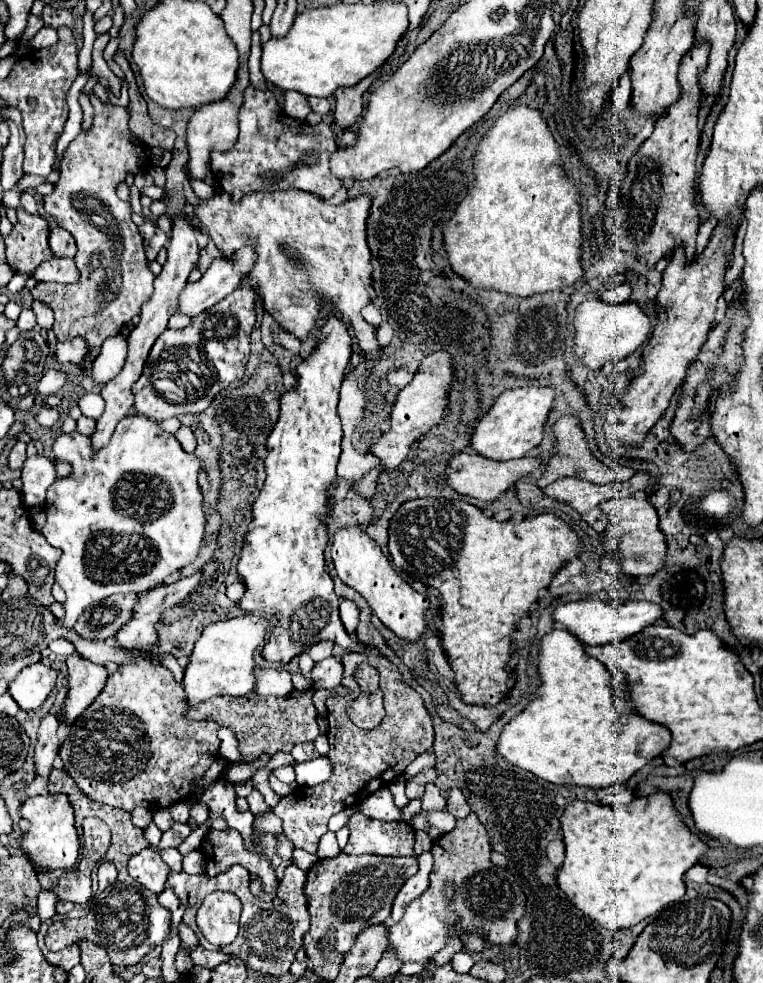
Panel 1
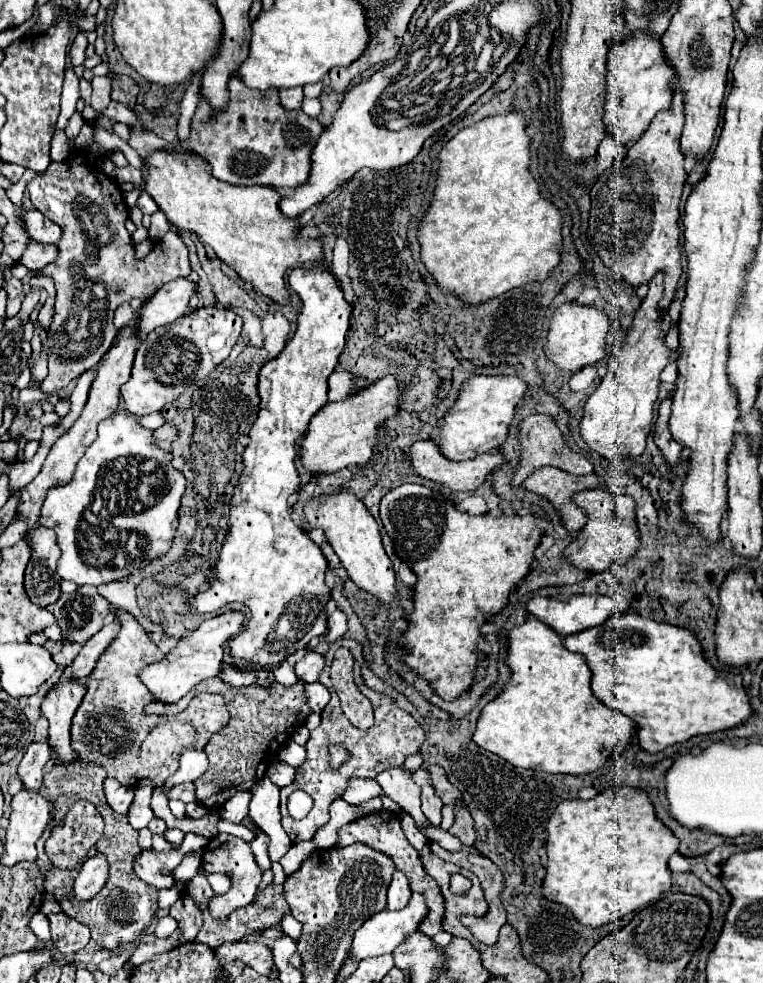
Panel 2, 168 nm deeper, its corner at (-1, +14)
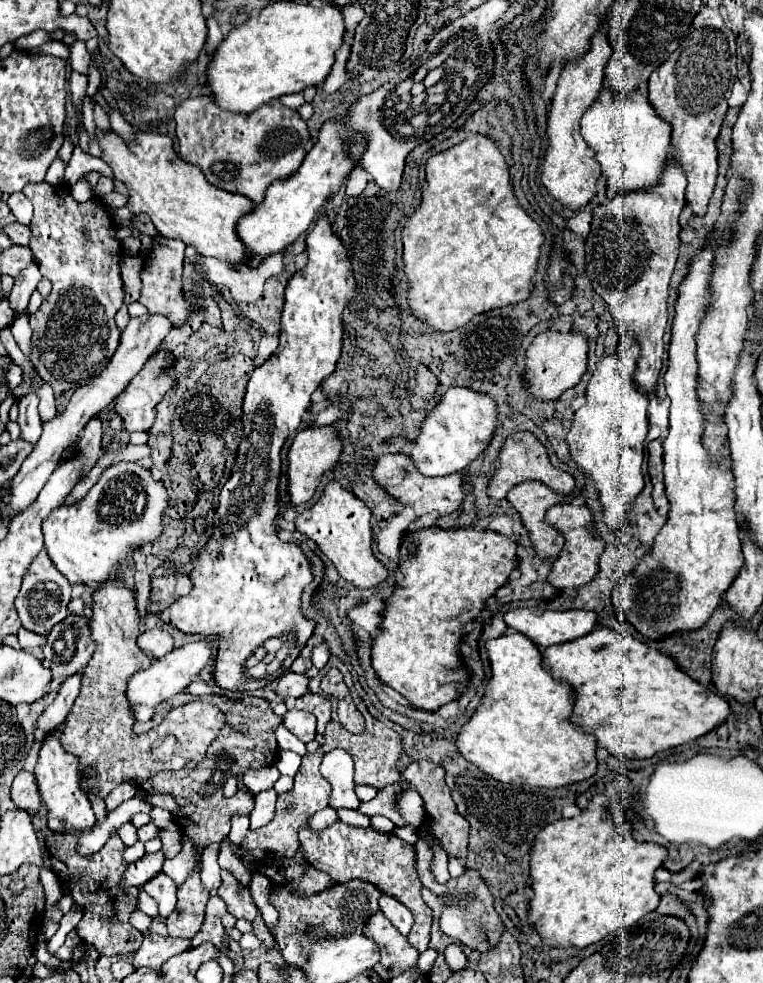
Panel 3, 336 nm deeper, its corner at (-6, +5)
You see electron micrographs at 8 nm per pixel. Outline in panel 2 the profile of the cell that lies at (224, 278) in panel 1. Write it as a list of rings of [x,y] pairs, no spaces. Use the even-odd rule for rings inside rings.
[[[175,278],[169,284],[161,286],[141,310],[139,336],[145,336],[155,328],[171,324],[179,316],[185,316],[191,296],[199,298],[199,286],[187,278]]]

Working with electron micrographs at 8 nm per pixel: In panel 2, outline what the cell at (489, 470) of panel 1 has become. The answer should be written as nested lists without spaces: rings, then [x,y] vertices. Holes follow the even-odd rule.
[[[419,440],[411,446],[411,460],[413,460],[413,468],[419,476],[423,478],[429,478],[433,482],[439,482],[443,486],[449,486],[453,490],[461,490],[461,492],[473,492],[477,490],[485,480],[487,476],[505,462],[505,456],[503,452],[499,450],[493,450],[493,452],[487,452],[487,454],[481,454],[477,458],[469,458],[469,460],[461,460],[461,462],[453,462],[449,458],[445,458],[441,454],[441,450],[437,450],[437,442],[433,440]]]

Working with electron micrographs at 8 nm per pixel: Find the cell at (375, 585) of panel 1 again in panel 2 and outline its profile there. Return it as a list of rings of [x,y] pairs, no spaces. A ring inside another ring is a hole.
[[[337,492],[333,496],[323,496],[319,500],[313,500],[305,506],[307,522],[311,528],[321,528],[339,556],[343,568],[347,570],[349,578],[365,592],[373,594],[385,604],[393,604],[399,598],[399,588],[397,588],[397,578],[393,572],[393,562],[385,554],[379,526],[375,518],[369,514],[365,504],[349,492]]]

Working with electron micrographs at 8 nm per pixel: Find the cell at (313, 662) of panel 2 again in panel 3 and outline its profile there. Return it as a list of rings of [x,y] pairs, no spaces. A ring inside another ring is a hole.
[[[288,673],[278,679],[278,685],[274,689],[282,699],[286,697],[302,697],[308,693],[308,677],[302,673]]]

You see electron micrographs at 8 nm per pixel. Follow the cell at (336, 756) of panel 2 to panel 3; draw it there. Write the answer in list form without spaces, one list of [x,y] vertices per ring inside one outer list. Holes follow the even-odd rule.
[[[334,749],[326,753],[320,771],[332,785],[332,809],[356,809],[360,805],[360,799],[354,793],[354,762],[346,751]]]

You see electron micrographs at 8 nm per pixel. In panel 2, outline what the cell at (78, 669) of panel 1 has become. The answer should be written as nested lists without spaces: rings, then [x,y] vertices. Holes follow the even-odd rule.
[[[65,668],[61,680],[47,692],[41,712],[49,720],[49,742],[57,752],[59,762],[73,762],[75,752],[71,750],[71,718],[81,704],[81,698],[85,696],[85,682],[73,682],[69,678],[69,668]]]

